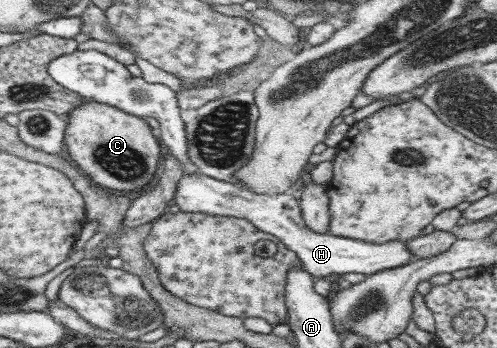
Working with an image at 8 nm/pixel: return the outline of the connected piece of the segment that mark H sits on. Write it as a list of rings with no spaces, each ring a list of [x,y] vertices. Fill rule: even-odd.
[[[181,174],[172,199],[179,212],[231,216],[249,221],[259,231],[276,237],[289,251],[292,251],[313,280],[342,273],[362,273],[368,276],[413,261],[411,259],[413,255],[405,247],[406,241],[377,244],[329,233],[315,233],[306,227],[300,214],[298,200],[291,194],[253,193],[235,183],[211,179],[203,174]]]

